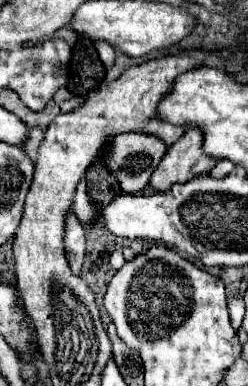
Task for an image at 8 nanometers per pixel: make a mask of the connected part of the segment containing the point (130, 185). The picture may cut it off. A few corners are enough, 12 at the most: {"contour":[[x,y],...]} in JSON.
{"contour":[[122,133],[98,153],[124,193],[140,193],[168,147]]}

